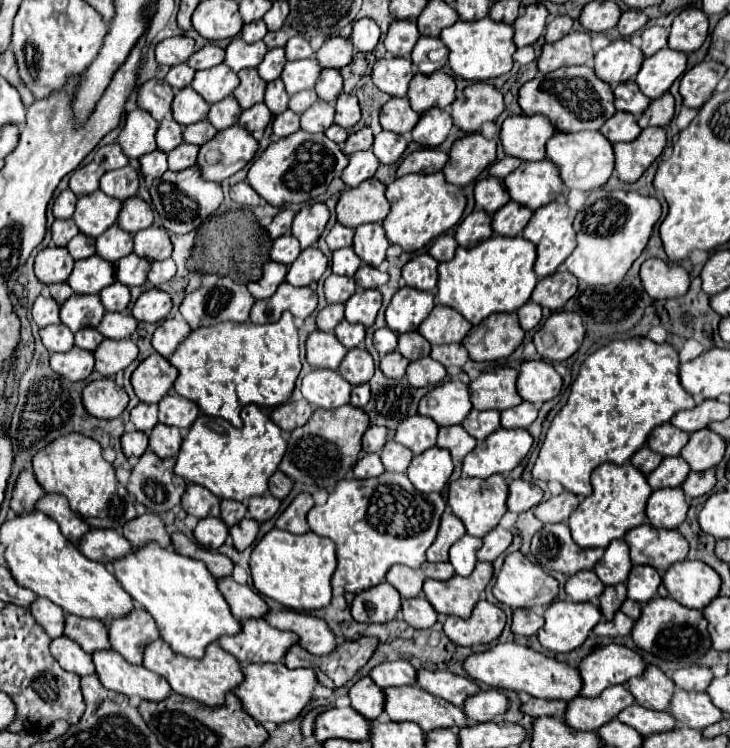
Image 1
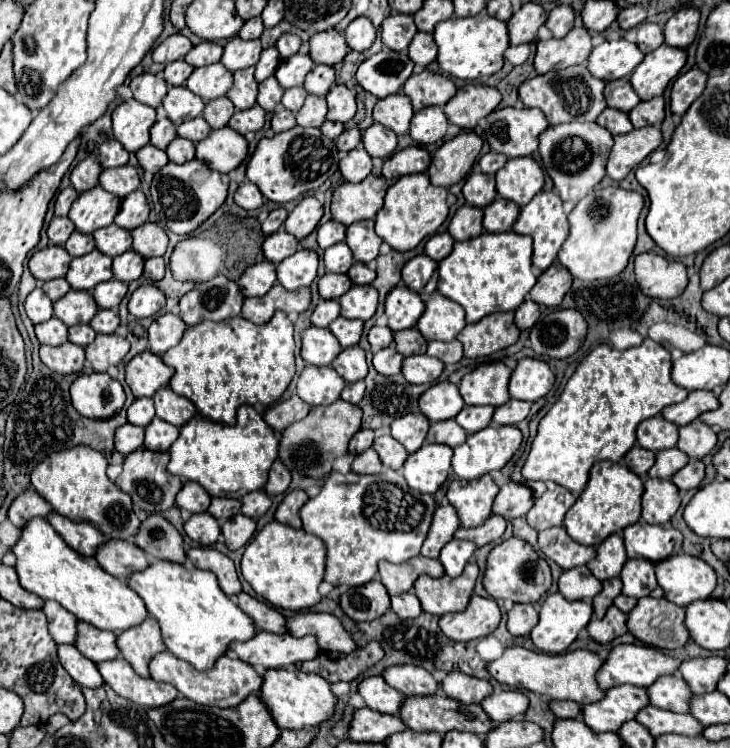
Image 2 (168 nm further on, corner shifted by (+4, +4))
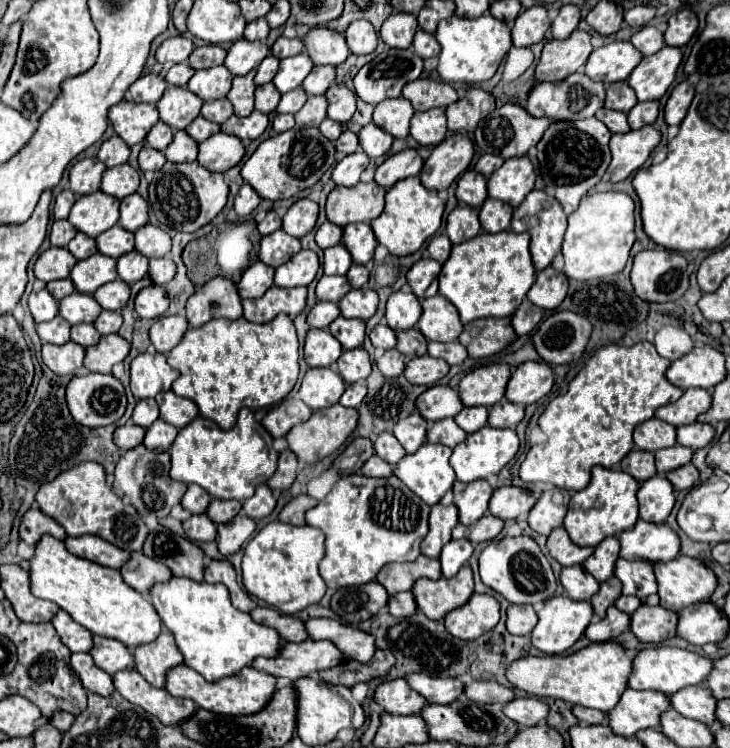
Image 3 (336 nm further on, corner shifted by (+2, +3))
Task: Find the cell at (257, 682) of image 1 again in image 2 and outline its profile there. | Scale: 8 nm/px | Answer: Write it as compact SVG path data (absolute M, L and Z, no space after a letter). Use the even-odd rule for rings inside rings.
M301 670L265 672L261 696L263 702L267 702L267 708L271 710L275 722L279 722L279 728L287 728L287 730L303 730L303 728L319 726L321 722L333 716L337 704L337 696L331 692L331 684L325 678L321 678L319 674L305 674Z

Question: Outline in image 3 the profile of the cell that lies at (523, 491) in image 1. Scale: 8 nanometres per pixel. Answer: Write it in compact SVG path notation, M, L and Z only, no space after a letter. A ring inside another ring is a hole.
M499 487L495 489L491 501L489 501L489 513L507 521L507 519L517 519L519 515L531 511L535 505L535 497L521 487Z

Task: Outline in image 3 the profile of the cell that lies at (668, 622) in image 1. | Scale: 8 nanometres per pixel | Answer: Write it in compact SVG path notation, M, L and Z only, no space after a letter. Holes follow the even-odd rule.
M641 605L631 615L631 631L643 643L663 643L677 633L677 613L661 605Z

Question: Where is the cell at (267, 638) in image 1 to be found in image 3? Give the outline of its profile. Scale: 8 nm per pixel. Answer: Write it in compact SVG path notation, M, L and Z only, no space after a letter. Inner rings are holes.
M307 639L305 643L283 645L277 659L255 659L253 667L257 671L295 681L315 671L335 667L341 663L341 659L341 651L331 641Z

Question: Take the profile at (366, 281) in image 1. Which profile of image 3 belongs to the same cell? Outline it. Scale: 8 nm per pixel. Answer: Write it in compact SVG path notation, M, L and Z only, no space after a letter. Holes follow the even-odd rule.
M351 265L349 273L347 273L347 279L349 279L349 283L351 283L353 289L359 289L359 287L367 285L369 275L371 275L371 271L365 265Z

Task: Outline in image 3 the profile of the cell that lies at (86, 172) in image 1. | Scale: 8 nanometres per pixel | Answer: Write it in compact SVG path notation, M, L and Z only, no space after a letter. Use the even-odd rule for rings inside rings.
M81 159L71 167L69 173L69 189L81 197L81 195L89 195L95 193L101 185L101 175L107 167L97 159Z

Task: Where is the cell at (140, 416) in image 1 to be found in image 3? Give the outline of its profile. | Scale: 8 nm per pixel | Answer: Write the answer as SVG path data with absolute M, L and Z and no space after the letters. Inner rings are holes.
M141 399L137 405L135 405L135 411L133 411L133 417L131 421L139 427L149 427L153 421L157 421L159 417L159 407L155 403L155 399Z

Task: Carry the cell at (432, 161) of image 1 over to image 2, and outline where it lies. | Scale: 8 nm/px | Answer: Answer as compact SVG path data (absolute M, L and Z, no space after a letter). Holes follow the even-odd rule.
M411 146L401 152L395 152L391 158L387 158L383 162L381 176L387 180L397 180L407 174L425 172L429 164L431 164L431 154L421 146Z

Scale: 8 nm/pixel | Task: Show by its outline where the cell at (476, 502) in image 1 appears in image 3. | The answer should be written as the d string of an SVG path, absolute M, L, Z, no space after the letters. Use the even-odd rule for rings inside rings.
M477 479L473 483L453 483L455 505L459 509L459 521L463 525L473 525L487 511L487 503L493 495L493 487L485 479Z

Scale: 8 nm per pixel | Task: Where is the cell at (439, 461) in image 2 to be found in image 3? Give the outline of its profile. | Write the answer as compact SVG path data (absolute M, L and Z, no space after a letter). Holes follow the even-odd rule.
M425 443L413 455L405 455L395 467L395 475L425 503L435 505L455 483L455 471L449 465L451 449Z

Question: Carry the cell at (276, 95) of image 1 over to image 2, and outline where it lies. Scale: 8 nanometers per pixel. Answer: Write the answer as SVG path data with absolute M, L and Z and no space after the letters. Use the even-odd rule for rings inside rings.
M267 78L259 84L259 96L257 96L257 104L267 110L267 112L273 112L279 102L281 102L281 96L283 96L283 88L279 86L277 78Z

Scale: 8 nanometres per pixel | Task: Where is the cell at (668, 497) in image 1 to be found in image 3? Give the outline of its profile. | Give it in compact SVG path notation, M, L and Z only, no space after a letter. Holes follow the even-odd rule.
M655 475L653 479L647 479L641 483L641 489L637 493L639 497L639 517L643 521L663 523L675 505L675 491L667 477Z

